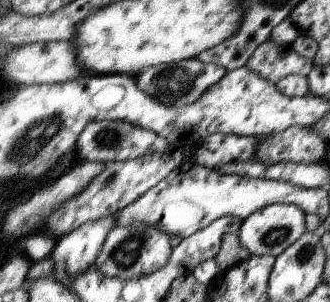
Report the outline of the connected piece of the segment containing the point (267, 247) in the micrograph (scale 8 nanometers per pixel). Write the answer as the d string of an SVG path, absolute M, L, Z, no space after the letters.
M274 203L243 219L238 234L242 246L247 248L251 255L266 255L276 258L291 244L294 244L294 241L297 241L306 230L306 214L301 208L296 205Z

